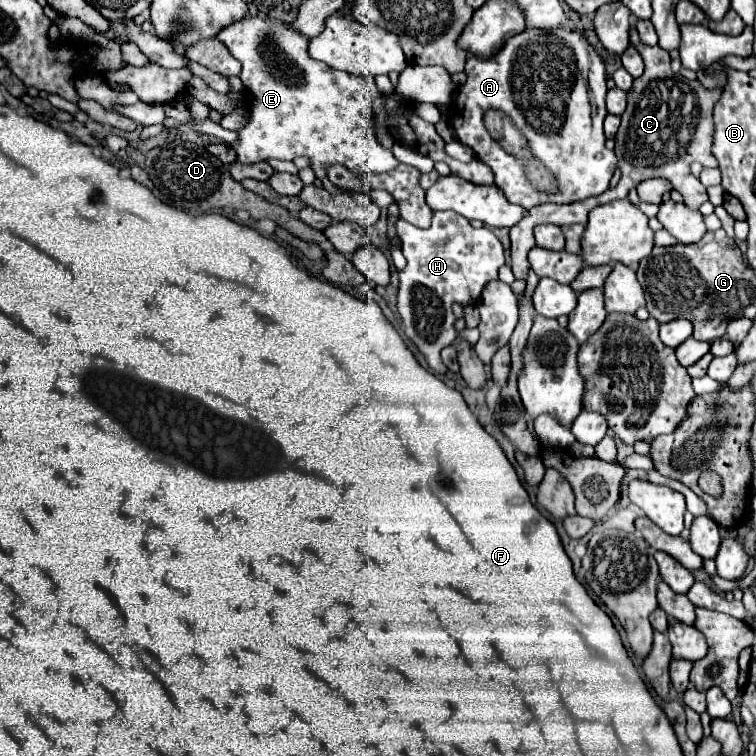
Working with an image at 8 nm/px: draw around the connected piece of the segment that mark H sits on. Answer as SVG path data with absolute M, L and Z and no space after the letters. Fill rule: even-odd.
M450 210L434 212L431 226L426 230L404 222L400 216L395 227L402 242L402 254L408 262L406 268L398 272L400 288L396 304L404 332L426 356L428 366L438 374L446 374L448 368L440 360L440 350L450 346L458 336L452 304L476 304L482 288L498 278L498 268L504 264L502 244L490 228L474 228L464 216Z

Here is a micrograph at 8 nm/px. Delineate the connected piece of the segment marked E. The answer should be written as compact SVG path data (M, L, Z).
M246 16L226 28L222 28L216 38L230 50L230 54L240 60L242 72L240 80L244 82L244 88L248 94L244 94L244 102L250 108L248 110L248 122L244 128L238 130L238 140L230 144L238 160L242 164L252 162L266 162L266 160L294 160L298 156L310 158L310 166L316 174L316 178L326 178L326 168L332 164L342 164L356 176L362 174L380 174L394 170L400 162L394 158L392 150L382 146L370 112L370 102L366 96L365 82L358 76L340 72L330 68L324 62L318 62L308 56L308 42L310 38L294 30L290 24L284 24L274 18L252 18Z

